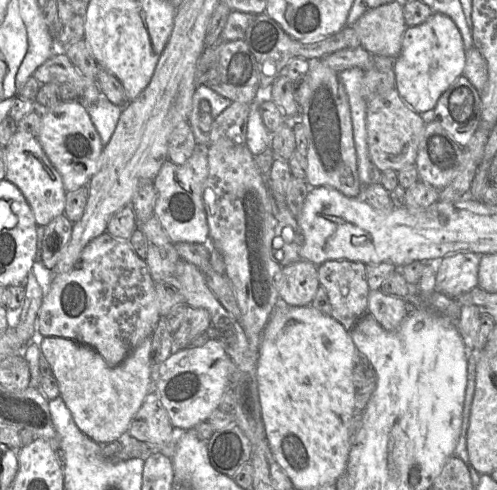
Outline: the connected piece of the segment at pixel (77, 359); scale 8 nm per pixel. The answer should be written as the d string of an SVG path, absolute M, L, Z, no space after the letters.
M152 335L117 366L108 365L93 347L74 340L45 336L40 349L58 382L60 397L71 412L77 427L90 439L107 444L126 434L145 397L152 390Z

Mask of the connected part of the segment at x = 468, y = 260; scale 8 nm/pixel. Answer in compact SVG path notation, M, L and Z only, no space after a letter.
M456 252L439 260L436 264L435 291L456 299L478 287L481 256L474 252Z

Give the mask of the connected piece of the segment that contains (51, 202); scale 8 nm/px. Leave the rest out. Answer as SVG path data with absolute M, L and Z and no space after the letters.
M19 129L15 132L5 147L5 172L5 178L18 187L31 207L36 224L46 226L64 213L67 191L36 136Z

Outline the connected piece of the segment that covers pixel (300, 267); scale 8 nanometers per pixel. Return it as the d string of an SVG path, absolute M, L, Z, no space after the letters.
M307 260L286 265L278 274L277 290L280 300L289 305L310 305L319 286L317 266Z

